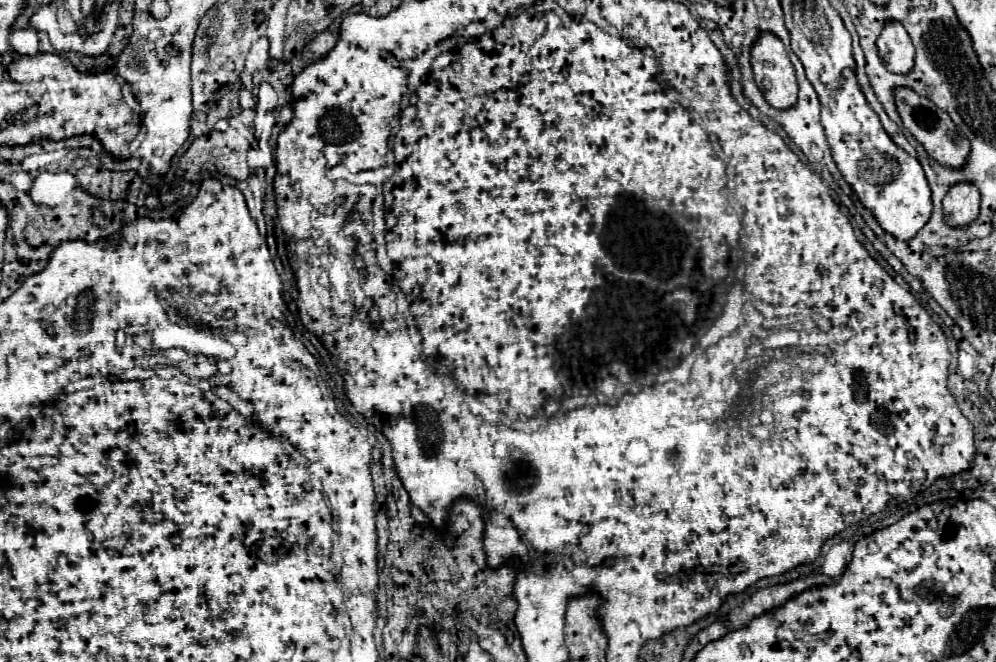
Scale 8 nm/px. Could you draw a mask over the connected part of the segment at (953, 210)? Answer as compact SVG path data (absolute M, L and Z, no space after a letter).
M956 184L948 190L944 202L944 222L952 228L966 228L980 214L980 194L974 184Z

